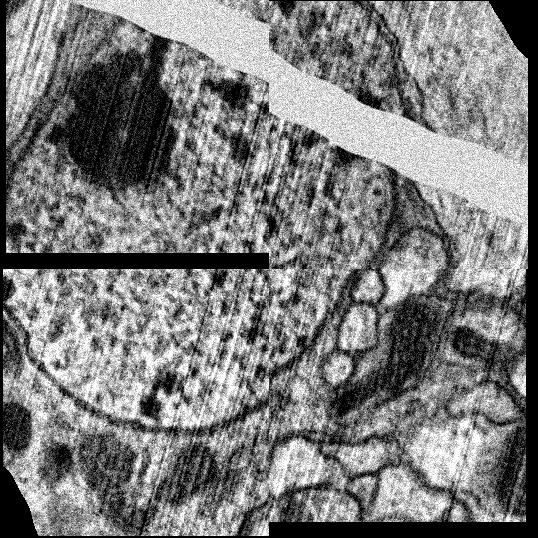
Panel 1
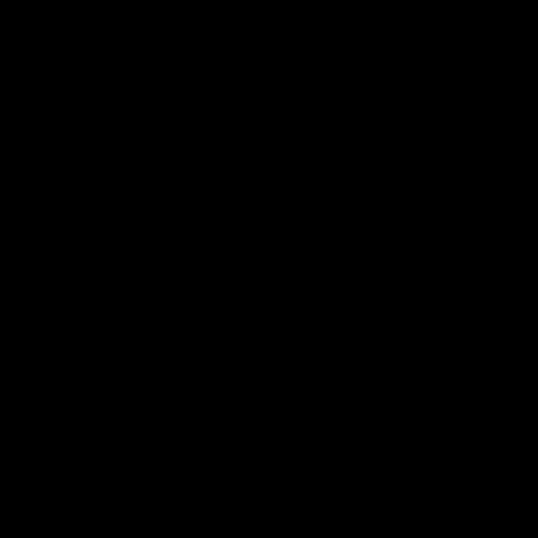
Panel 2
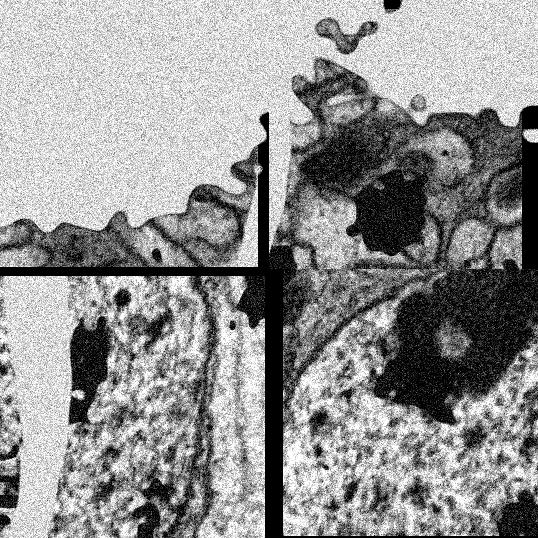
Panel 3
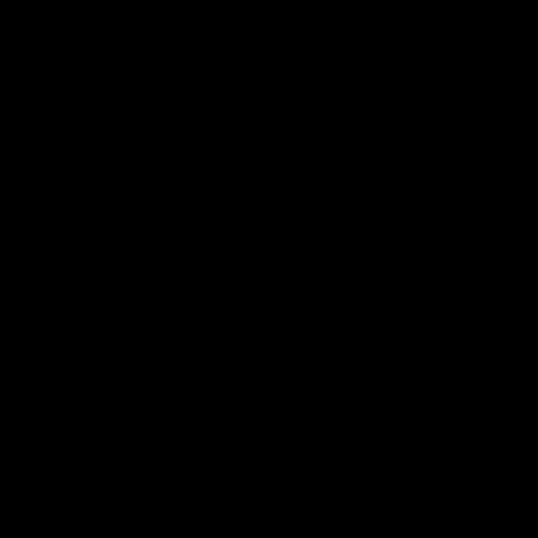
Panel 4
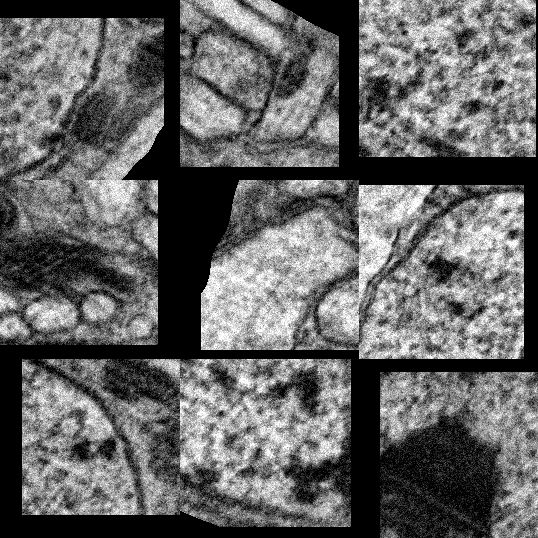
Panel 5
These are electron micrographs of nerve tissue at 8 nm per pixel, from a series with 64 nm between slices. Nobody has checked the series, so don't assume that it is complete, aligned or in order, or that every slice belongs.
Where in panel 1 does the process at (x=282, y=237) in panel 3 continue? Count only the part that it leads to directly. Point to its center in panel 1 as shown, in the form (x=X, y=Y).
(x=364, y=487)

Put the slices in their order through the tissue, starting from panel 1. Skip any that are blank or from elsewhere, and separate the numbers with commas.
1, 5, 3

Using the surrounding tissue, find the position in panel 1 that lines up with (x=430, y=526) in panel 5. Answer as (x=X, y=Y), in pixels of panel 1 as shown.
(x=89, y=95)

